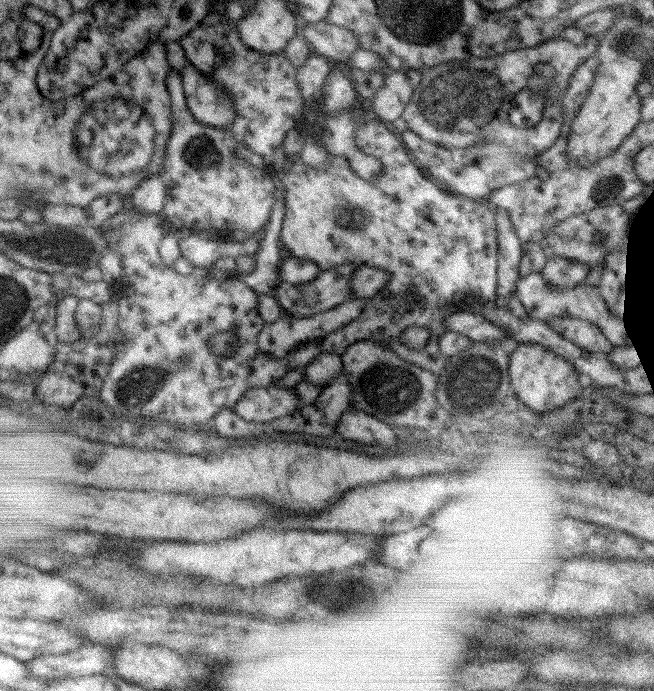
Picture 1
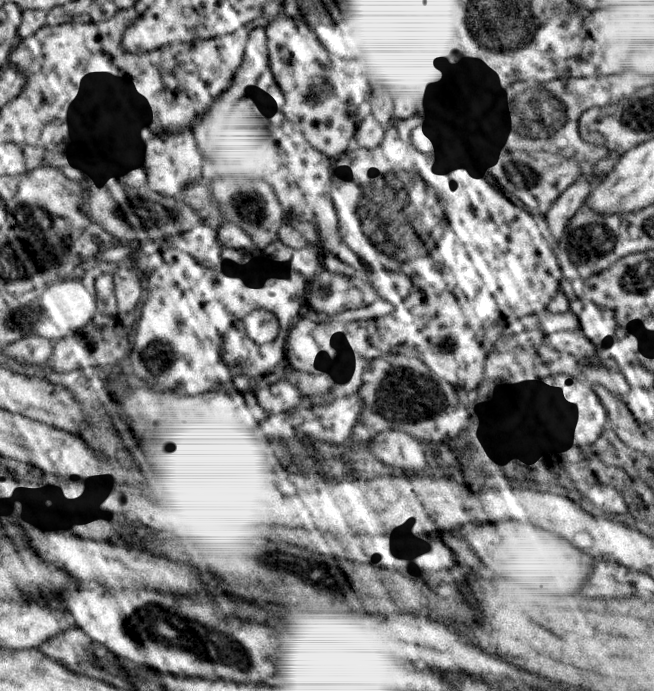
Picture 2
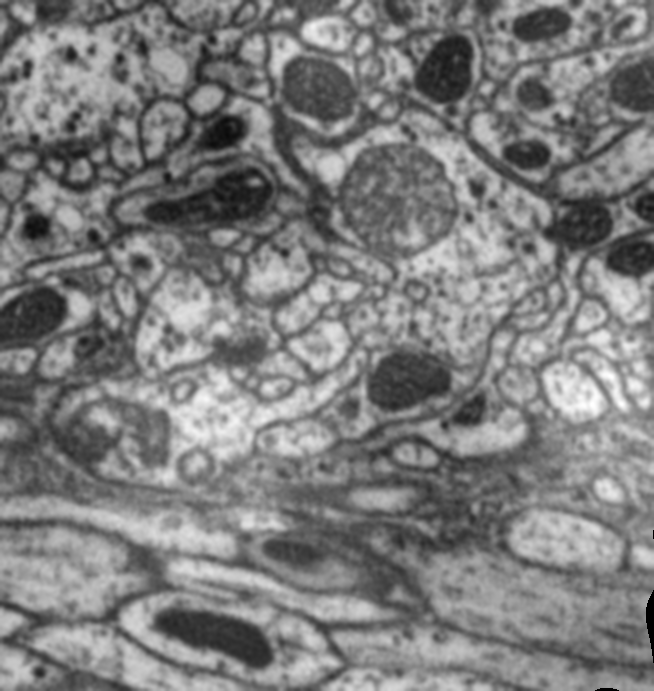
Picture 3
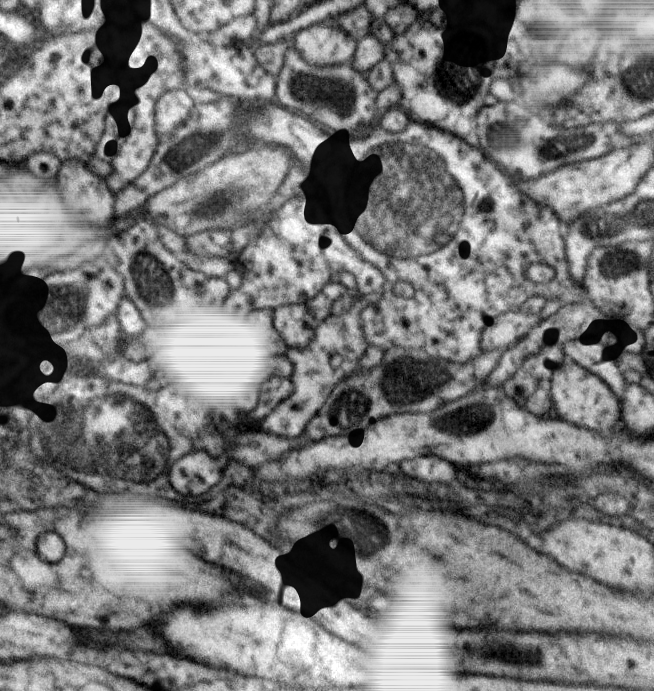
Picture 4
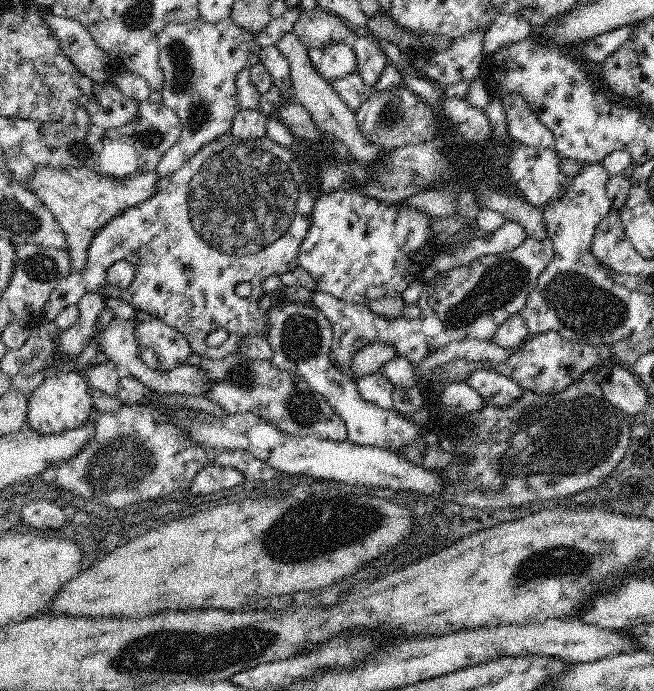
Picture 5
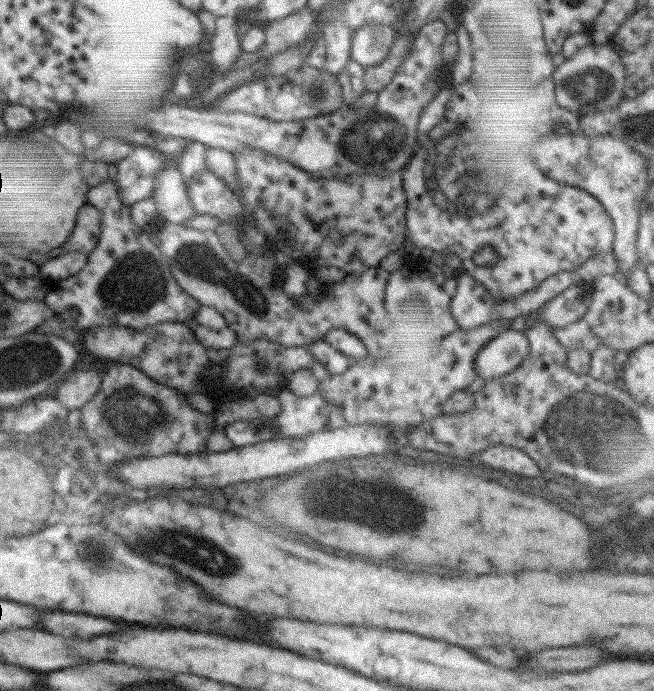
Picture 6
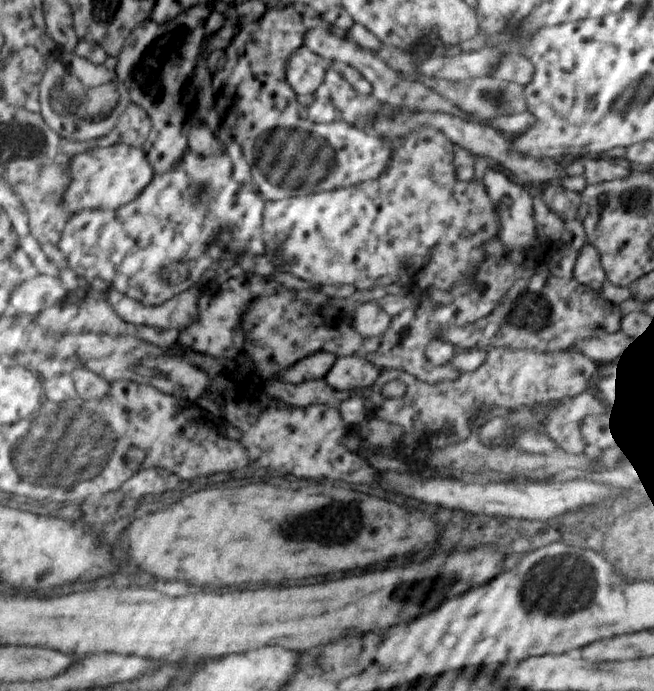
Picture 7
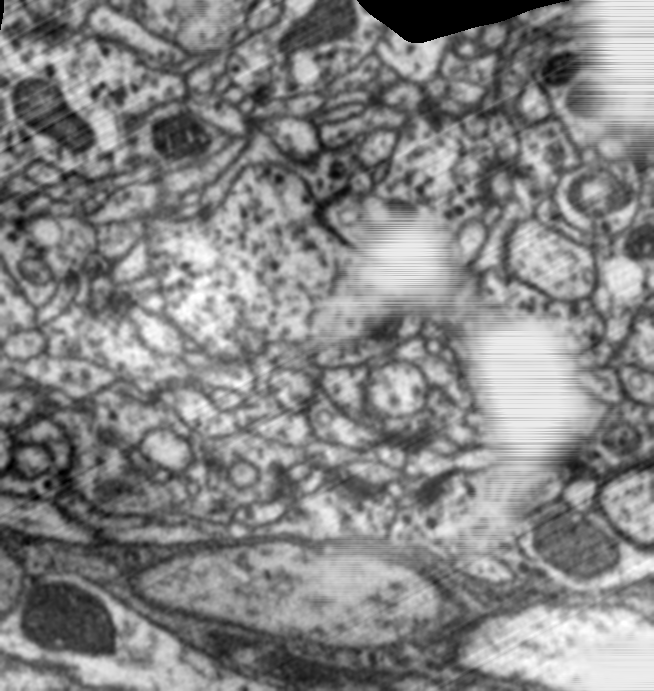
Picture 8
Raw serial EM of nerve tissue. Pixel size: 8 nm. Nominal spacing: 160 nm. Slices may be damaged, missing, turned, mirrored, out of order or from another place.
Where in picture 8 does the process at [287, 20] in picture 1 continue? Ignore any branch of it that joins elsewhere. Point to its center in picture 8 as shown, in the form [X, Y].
[376, 149]

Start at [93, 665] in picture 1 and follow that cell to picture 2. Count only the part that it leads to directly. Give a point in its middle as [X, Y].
[19, 627]

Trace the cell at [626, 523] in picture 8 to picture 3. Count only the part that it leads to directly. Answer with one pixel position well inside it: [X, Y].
[577, 396]

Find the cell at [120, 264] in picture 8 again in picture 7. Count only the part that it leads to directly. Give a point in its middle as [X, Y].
[516, 228]

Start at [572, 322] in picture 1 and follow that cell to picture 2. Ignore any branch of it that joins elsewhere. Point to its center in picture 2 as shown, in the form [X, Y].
[573, 343]

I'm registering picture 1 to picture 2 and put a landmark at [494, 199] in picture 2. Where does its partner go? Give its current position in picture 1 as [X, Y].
[442, 186]

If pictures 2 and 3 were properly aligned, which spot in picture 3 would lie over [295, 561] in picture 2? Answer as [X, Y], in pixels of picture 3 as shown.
[301, 550]

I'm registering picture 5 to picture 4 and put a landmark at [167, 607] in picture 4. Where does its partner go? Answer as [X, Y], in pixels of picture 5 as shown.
[486, 607]

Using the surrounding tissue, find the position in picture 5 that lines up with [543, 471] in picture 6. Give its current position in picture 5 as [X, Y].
[168, 501]

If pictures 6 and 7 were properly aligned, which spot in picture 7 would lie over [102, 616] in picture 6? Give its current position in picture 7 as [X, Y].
[556, 645]

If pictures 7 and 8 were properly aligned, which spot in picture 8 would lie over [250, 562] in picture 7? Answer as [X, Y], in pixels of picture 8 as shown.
[370, 629]

